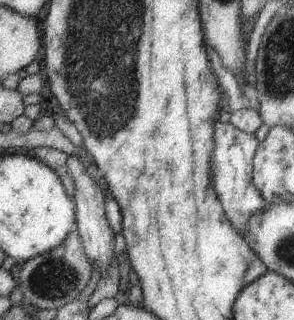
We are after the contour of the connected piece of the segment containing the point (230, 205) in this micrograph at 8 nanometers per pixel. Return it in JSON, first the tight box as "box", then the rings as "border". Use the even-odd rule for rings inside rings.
{"box":[212,122,265,235],"border":[[[229,122],[214,124],[215,144],[212,154],[212,181],[217,198],[222,204],[228,219],[243,235],[247,232],[247,221],[251,215],[263,210],[265,199],[259,194],[252,179],[253,159],[258,149],[259,141],[255,134],[240,131]]]}

